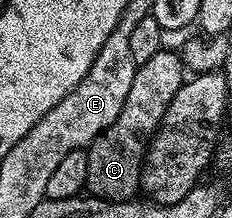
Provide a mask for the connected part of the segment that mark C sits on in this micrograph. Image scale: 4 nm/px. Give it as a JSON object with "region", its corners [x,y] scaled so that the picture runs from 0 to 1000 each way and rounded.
{"region":[[[698,216],[634,289],[591,307],[582,381],[547,431],[547,472],[513,509],[513,546],[461,583],[401,642],[375,697],[375,867],[397,899],[457,904],[483,922],[552,922],[595,899],[608,867],[608,771],[625,761],[629,651],[694,587],[703,528],[754,454],[754,417],[806,362],[806,312],[776,239],[741,243],[728,216]]]}

